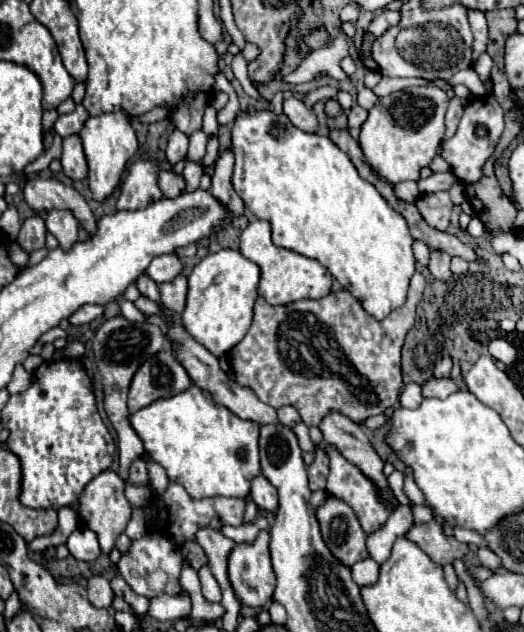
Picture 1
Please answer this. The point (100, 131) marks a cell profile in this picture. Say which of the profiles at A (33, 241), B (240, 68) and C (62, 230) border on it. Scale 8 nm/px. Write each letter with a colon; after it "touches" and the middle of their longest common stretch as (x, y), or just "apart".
A: apart
B: apart
C: apart

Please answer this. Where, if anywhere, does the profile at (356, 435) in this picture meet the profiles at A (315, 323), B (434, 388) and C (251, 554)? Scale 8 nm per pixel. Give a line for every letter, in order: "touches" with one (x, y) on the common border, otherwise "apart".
A: touches (340, 413)
B: apart
C: apart

